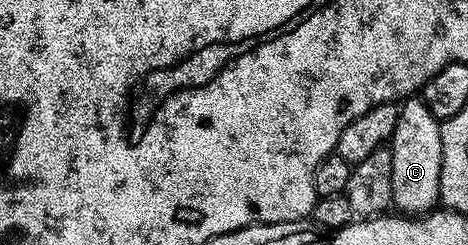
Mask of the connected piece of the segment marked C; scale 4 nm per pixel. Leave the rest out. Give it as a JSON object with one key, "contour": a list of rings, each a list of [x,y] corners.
{"contour":[[[420,98],[401,101],[396,130],[388,145],[392,154],[393,207],[407,216],[421,216],[439,203],[442,169],[442,124]]]}

